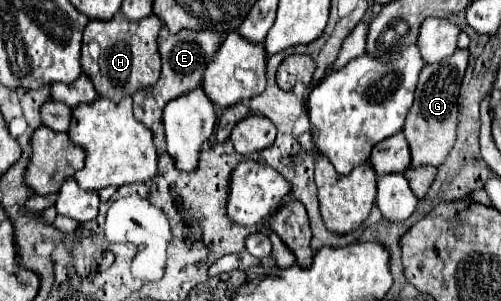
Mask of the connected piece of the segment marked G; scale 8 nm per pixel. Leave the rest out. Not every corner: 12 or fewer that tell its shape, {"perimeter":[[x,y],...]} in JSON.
{"perimeter":[[468,50],[426,64],[402,130],[412,166],[452,150]]}

